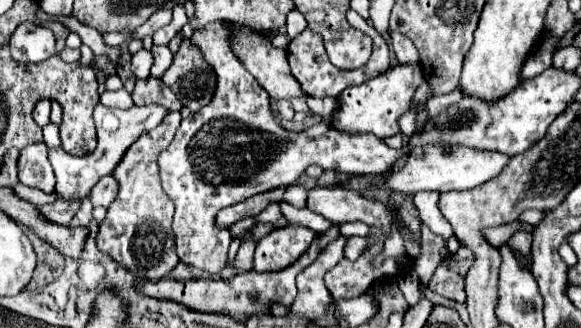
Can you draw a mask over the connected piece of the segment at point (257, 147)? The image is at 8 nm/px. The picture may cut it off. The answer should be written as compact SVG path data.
M219 21L205 25L203 29L197 29L191 37L191 41L203 51L205 61L215 69L217 73L217 89L213 95L213 101L199 109L197 113L191 113L187 119L181 121L181 127L177 129L171 145L159 155L159 175L165 193L175 203L175 219L173 219L173 233L177 243L179 259L187 265L193 265L201 271L207 271L211 275L219 273L227 265L227 251L231 243L231 235L227 231L219 231L215 227L215 215L229 205L241 203L257 193L265 193L275 187L287 187L293 185L295 179L307 169L307 165L317 163L323 169L333 169L341 173L351 175L367 175L367 173L385 173L391 171L391 167L405 155L409 155L409 149L391 149L381 139L373 137L371 133L361 135L349 135L339 133L335 129L329 129L319 139L309 139L301 131L287 131L275 123L275 117L269 109L269 95L265 89L257 83L257 79L241 65L241 61L233 55L229 47L229 29L225 29Z

